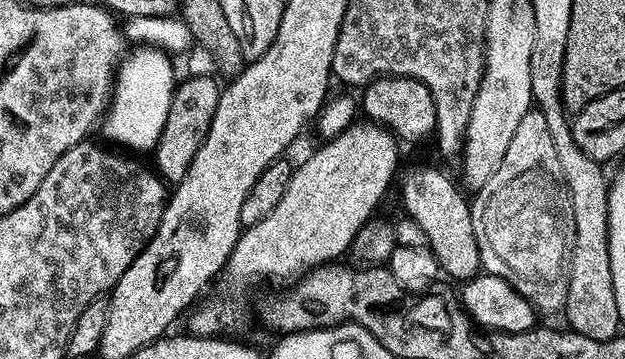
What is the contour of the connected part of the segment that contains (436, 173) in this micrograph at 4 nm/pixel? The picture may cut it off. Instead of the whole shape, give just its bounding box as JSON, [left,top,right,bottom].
[401,166,481,280]

